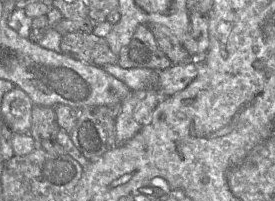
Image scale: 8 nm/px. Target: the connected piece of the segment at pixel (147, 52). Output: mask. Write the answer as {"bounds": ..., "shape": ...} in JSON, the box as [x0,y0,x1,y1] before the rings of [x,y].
{"bounds":[117,25,172,71],"shape":[[[138,25],[128,45],[121,49],[117,64],[124,69],[148,68],[154,71],[163,71],[172,65],[147,25]]]}

